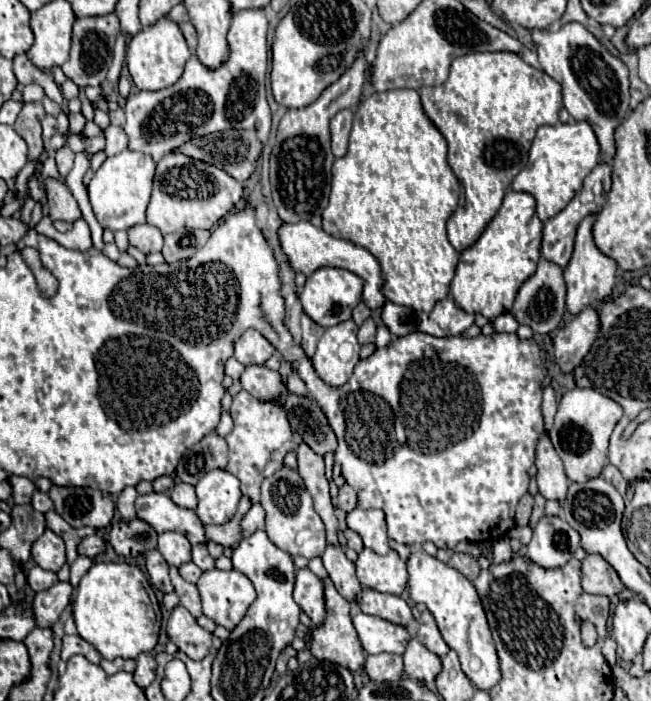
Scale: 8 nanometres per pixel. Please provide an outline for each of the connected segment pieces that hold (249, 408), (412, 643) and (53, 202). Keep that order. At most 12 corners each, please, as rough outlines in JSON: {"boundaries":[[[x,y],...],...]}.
{"boundaries":[[[234,397],[226,471],[260,503],[260,483],[296,449],[280,405]],[[418,639],[402,655],[410,679],[434,683],[442,661]],[[46,179],[50,219],[82,217],[62,181]]]}

